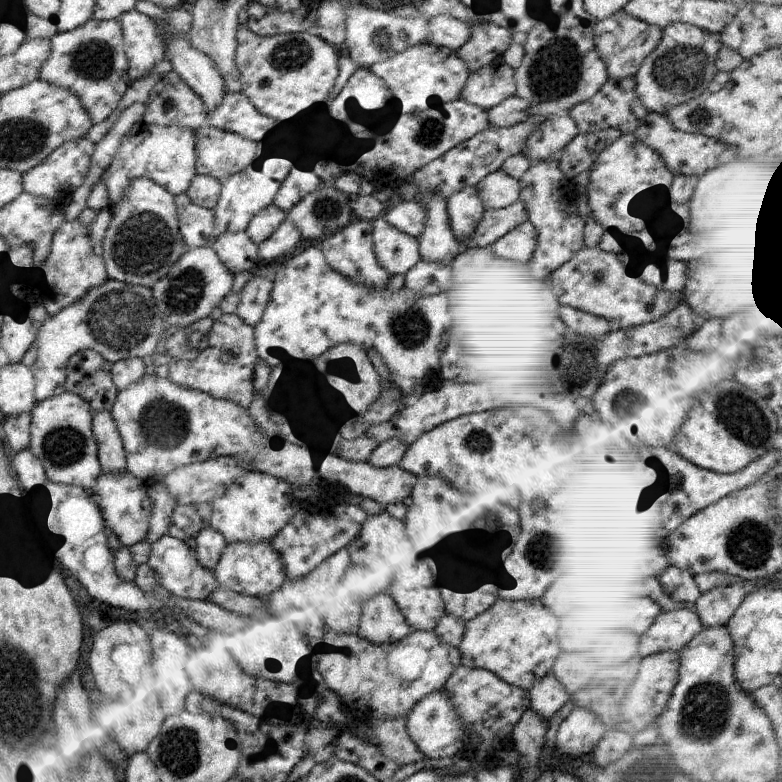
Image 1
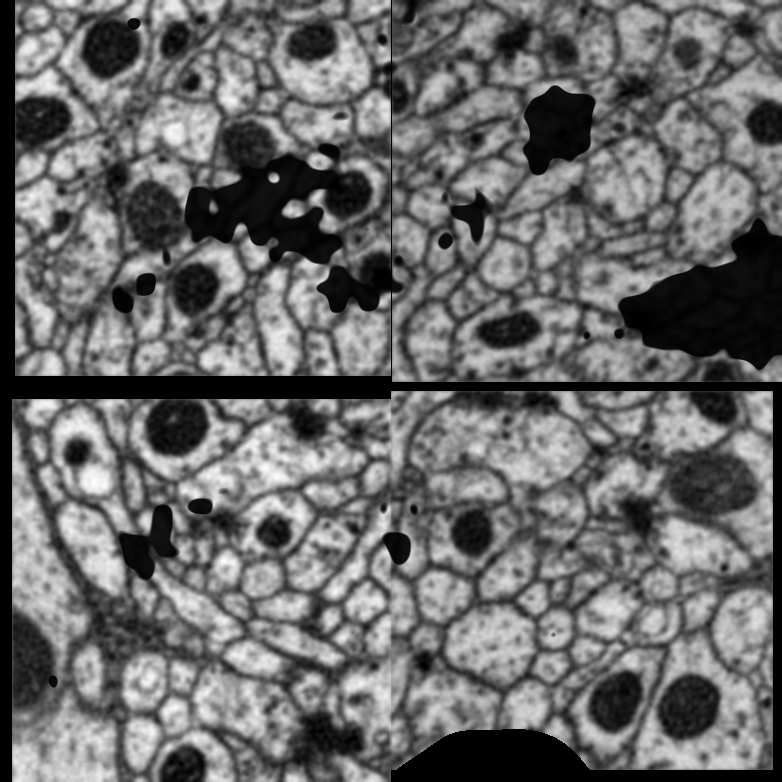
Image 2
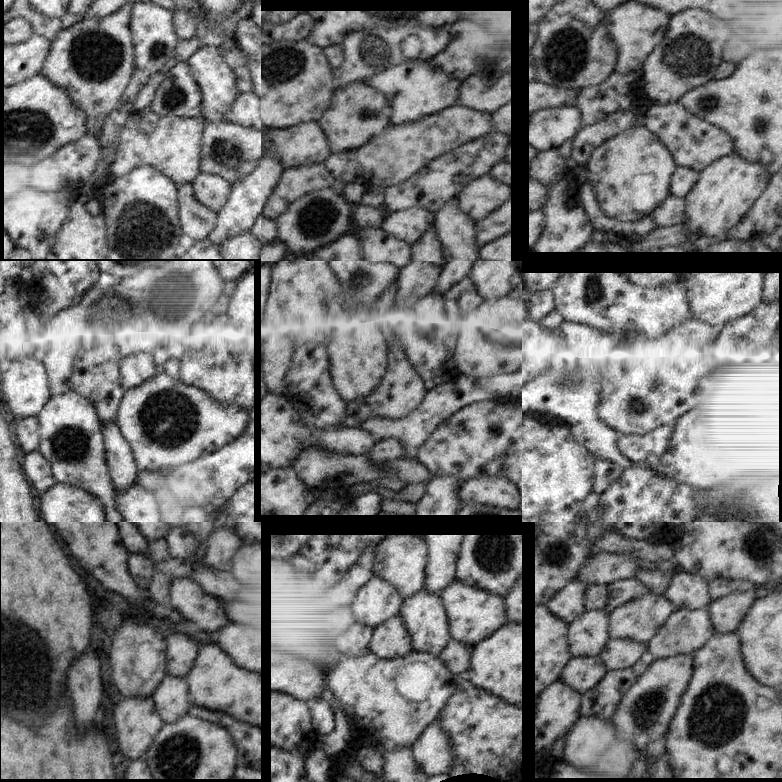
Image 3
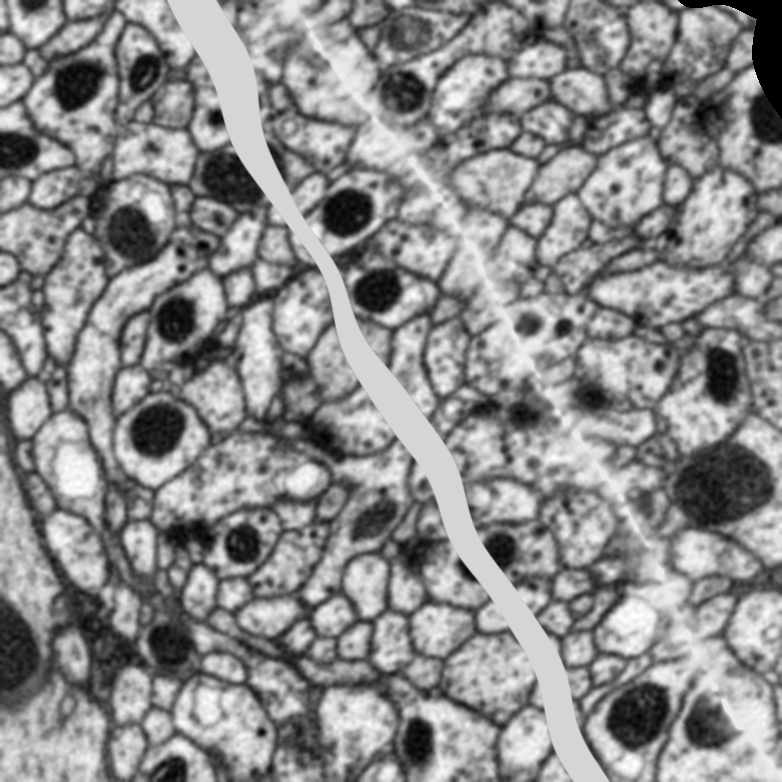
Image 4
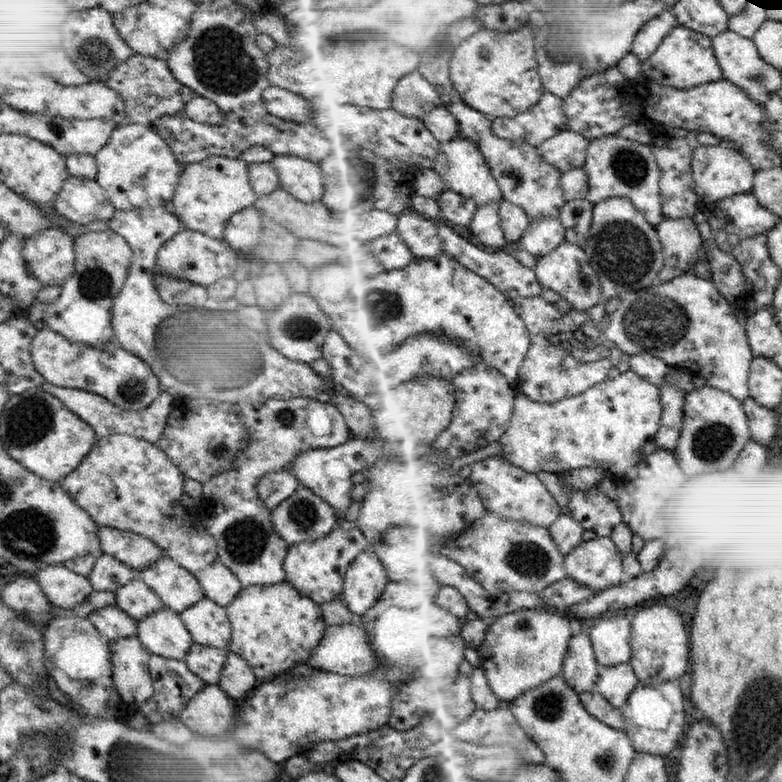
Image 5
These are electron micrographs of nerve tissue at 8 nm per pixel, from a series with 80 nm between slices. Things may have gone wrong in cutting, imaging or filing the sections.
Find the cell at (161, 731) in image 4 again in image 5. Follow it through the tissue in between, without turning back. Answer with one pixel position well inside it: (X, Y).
(616, 684)

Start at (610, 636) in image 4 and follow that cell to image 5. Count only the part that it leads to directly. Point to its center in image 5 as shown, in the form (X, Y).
(137, 599)

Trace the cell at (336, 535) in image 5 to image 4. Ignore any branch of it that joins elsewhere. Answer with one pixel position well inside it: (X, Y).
(437, 631)

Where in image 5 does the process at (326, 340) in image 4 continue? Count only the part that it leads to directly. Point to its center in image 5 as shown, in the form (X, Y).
(420, 411)

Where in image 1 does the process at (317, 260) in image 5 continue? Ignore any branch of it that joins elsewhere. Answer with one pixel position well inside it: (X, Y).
(425, 279)

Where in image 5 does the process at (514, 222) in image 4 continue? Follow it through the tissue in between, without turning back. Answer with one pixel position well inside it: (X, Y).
(244, 231)

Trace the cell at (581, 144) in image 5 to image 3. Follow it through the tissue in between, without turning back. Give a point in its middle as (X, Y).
(228, 150)

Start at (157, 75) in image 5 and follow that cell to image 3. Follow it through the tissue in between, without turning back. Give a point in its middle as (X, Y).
(622, 93)

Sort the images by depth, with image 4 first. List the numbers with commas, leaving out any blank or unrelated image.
4, 2, 3, 1, 5

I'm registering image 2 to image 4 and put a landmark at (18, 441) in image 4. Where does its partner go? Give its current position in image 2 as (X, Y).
(31, 438)

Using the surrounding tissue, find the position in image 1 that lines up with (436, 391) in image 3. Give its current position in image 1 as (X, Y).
(421, 402)

